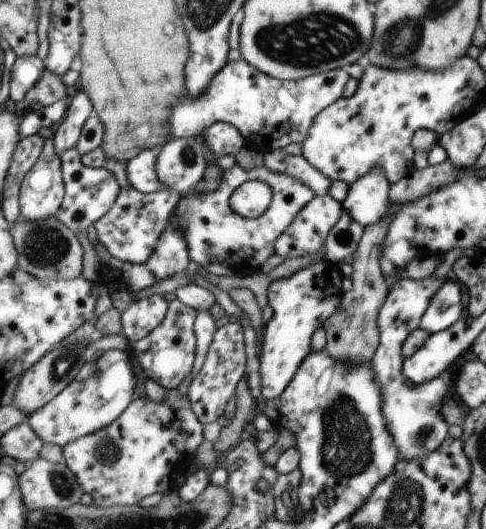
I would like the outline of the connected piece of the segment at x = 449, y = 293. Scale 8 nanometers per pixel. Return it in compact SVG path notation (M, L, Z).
M449 277L437 293L434 293L429 307L422 316L419 329L432 334L442 332L453 325L461 315L461 293Z

